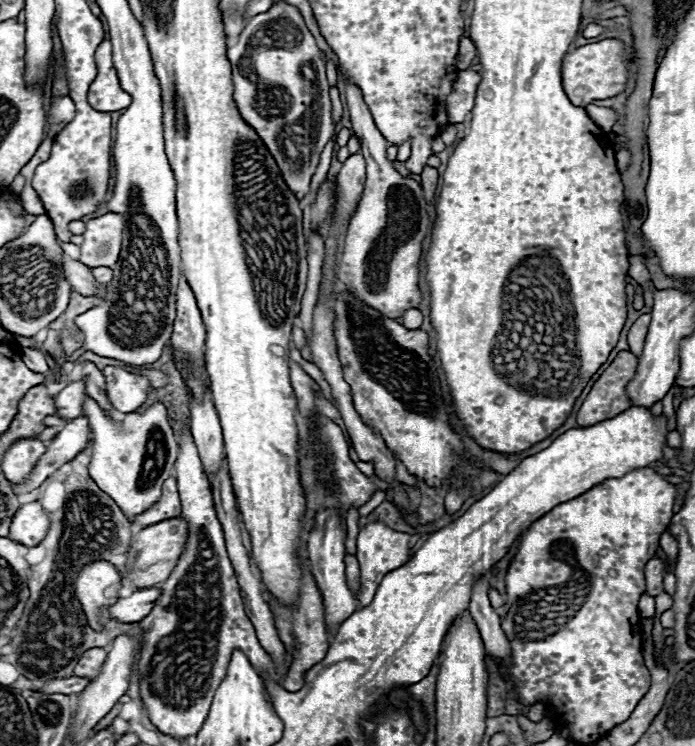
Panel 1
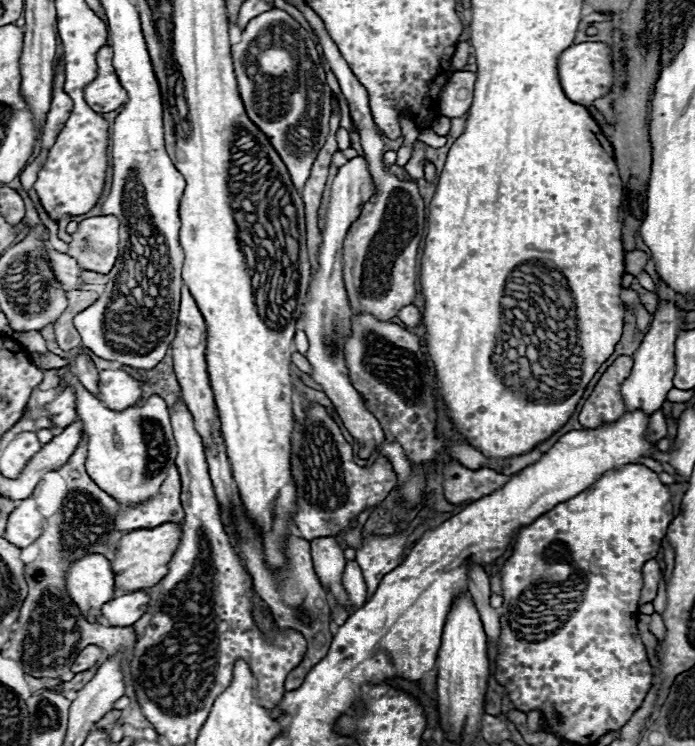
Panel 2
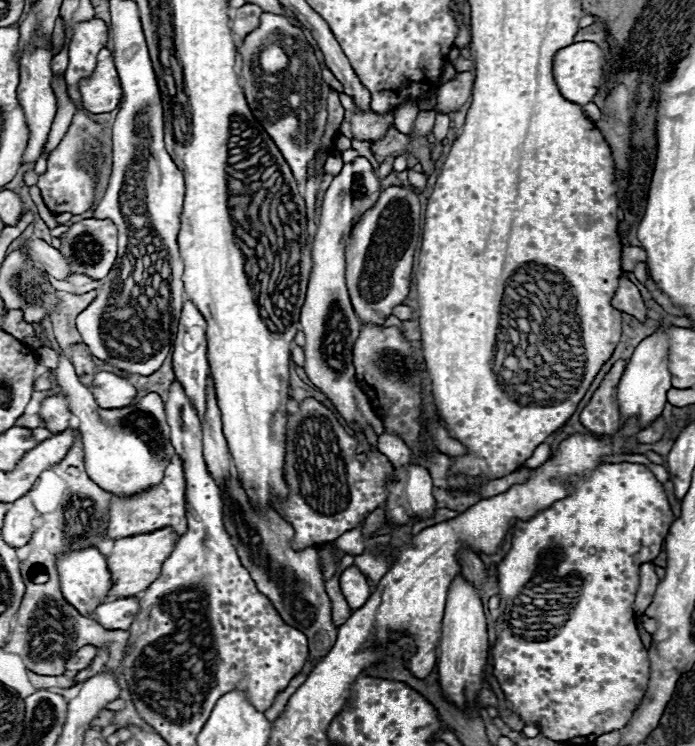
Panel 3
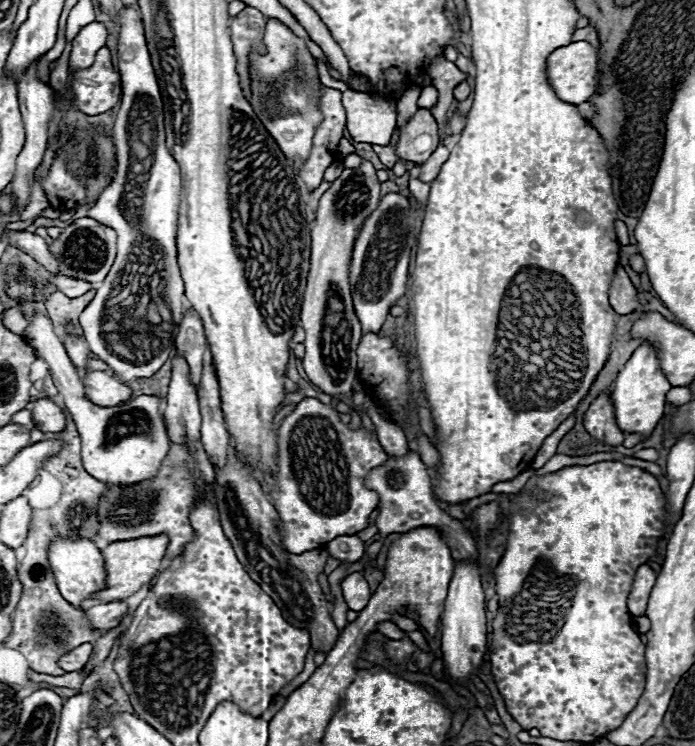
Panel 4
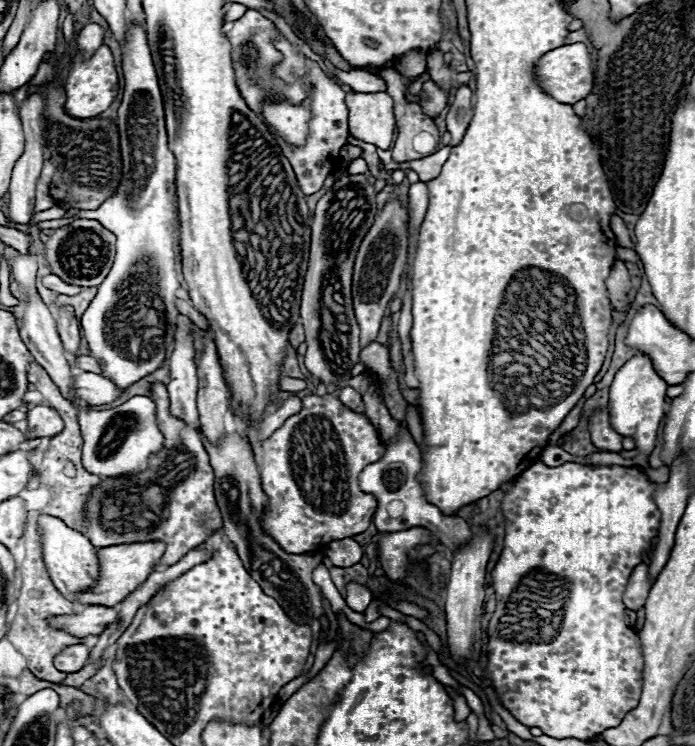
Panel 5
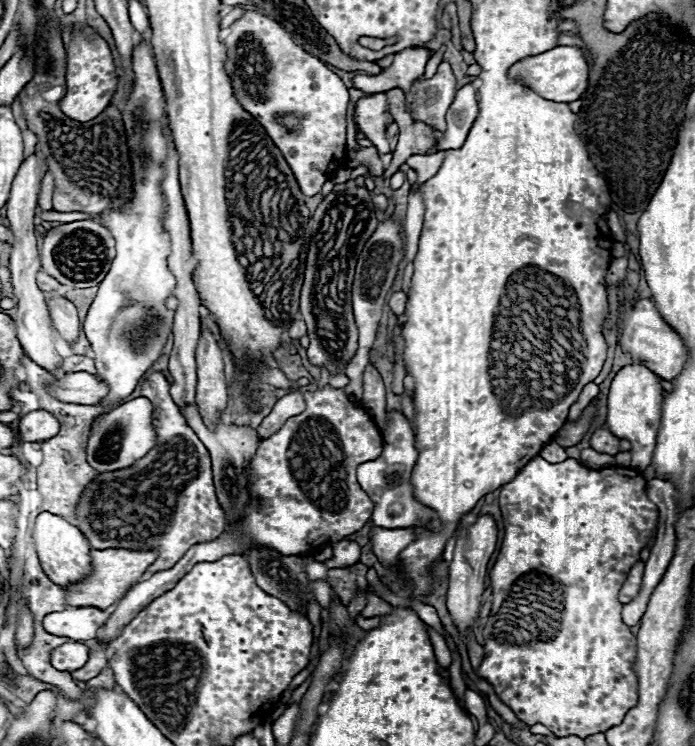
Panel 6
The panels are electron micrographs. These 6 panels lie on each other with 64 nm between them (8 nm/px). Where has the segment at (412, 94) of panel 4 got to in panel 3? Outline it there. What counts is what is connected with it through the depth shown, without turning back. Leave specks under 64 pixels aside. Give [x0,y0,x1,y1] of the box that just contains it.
[394,100,418,134]

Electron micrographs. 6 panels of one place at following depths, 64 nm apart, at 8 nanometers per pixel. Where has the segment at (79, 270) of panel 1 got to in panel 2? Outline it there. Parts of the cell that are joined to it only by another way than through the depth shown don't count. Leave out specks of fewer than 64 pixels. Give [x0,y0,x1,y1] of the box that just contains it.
[46,248,80,284]

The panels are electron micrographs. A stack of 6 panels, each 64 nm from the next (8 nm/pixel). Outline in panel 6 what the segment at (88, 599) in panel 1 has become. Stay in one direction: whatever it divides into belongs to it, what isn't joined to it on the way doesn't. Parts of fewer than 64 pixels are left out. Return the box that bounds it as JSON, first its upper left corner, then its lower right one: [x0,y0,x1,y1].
[34,512,92,586]

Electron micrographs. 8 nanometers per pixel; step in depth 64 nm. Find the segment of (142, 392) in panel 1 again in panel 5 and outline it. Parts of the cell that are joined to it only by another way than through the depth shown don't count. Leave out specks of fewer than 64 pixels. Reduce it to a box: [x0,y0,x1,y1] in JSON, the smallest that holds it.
[72,372,120,406]

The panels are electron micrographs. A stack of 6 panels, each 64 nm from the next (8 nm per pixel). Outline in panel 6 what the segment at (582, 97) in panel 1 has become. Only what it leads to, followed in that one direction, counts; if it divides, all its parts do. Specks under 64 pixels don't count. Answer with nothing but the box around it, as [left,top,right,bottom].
[508,46,588,102]

